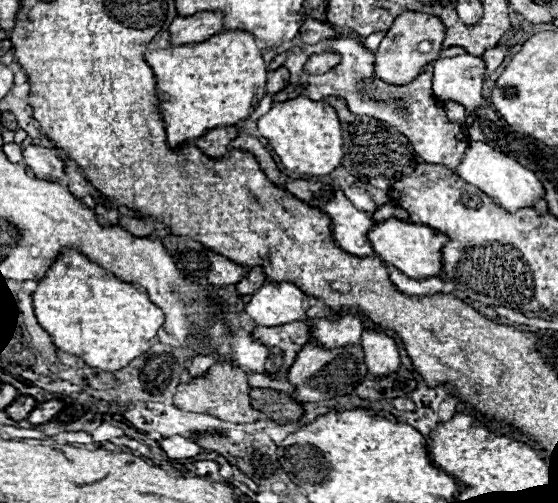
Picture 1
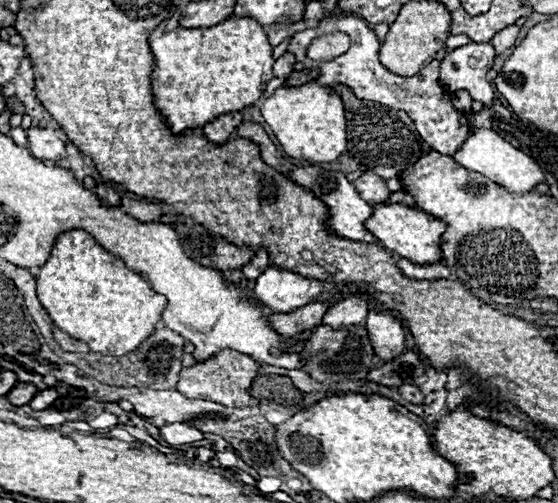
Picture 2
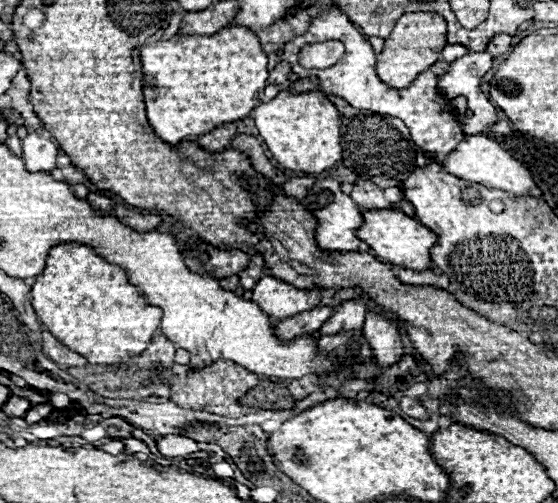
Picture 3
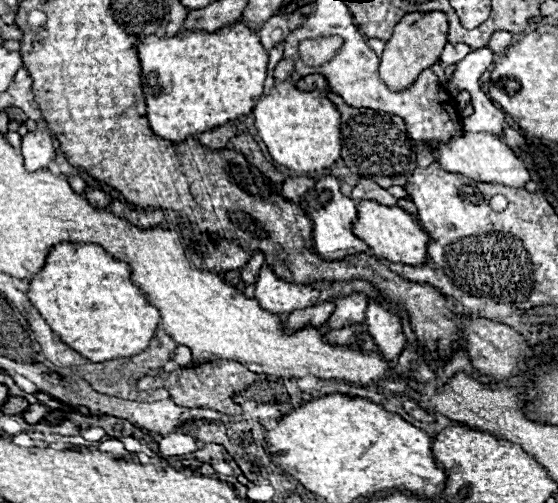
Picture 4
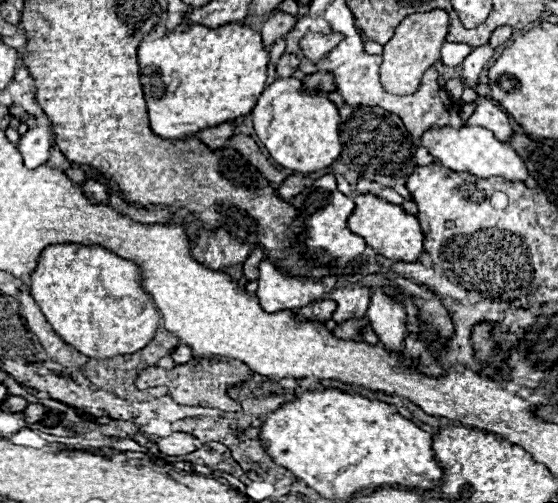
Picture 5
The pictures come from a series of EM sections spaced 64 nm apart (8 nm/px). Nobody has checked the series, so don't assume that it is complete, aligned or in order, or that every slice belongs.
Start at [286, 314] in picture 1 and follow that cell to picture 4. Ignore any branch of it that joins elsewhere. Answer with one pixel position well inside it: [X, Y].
[276, 296]

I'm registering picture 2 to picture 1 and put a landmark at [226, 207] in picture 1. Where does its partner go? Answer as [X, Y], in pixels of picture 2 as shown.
[231, 195]

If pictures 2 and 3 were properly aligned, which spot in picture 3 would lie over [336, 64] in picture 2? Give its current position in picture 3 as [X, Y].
[330, 76]

